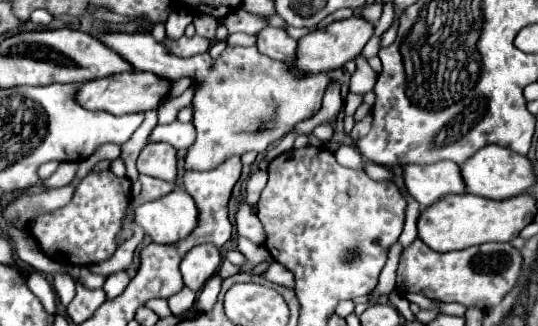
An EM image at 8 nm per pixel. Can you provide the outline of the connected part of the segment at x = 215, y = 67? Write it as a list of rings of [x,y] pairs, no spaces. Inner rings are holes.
[[[106,33],[100,41],[124,55],[136,71],[148,71],[166,81],[190,77],[192,83],[198,83],[198,91],[192,99],[196,141],[188,147],[188,171],[210,171],[234,155],[240,157],[246,151],[266,151],[294,129],[296,123],[318,113],[322,95],[330,83],[326,73],[306,73],[298,77],[288,63],[270,59],[256,47],[234,45],[214,61],[210,53],[180,59],[154,41],[150,33]]]

